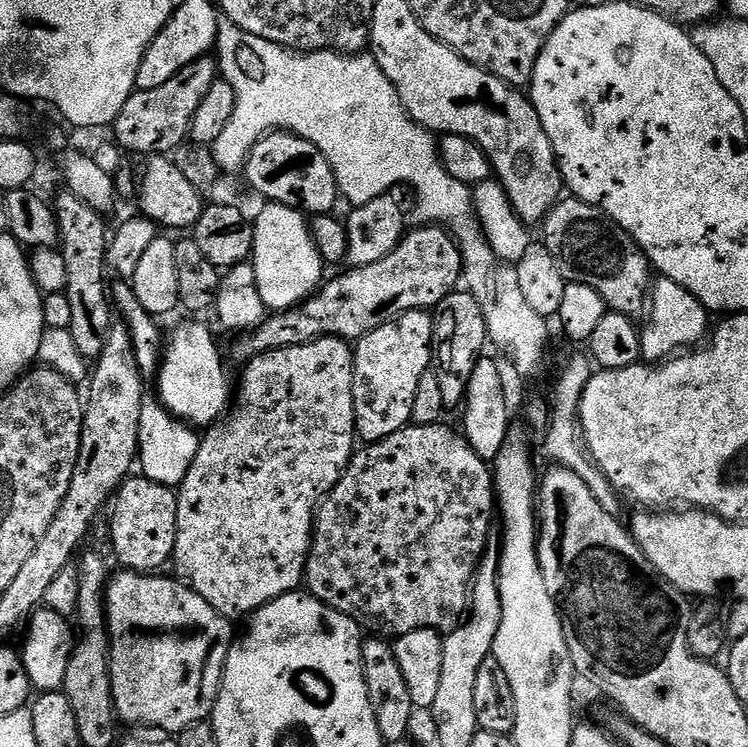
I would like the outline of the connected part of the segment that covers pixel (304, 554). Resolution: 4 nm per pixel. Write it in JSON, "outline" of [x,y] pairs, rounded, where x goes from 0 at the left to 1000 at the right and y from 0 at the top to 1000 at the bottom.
{"outline":[[[432,450],[428,455],[416,455],[404,463],[388,463],[352,471],[332,483],[325,494],[326,505],[321,509],[321,521],[313,525],[313,545],[293,565],[282,569],[271,580],[265,605],[259,612],[247,643],[239,648],[238,663],[238,715],[227,751],[235,759],[234,770],[253,787],[258,787],[270,801],[291,817],[291,822],[306,827],[316,825],[336,826],[338,819],[356,811],[362,803],[370,803],[384,793],[397,791],[406,778],[406,759],[412,751],[412,738],[417,735],[417,704],[422,695],[422,683],[428,671],[453,645],[465,628],[479,600],[476,582],[476,556],[473,554],[473,485],[472,462],[451,450]]]}

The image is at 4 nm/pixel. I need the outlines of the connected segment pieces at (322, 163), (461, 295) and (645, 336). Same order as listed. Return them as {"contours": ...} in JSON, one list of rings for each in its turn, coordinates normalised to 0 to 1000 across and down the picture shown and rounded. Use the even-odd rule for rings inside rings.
{"contours":[[[[364,174],[357,182],[349,182],[348,189],[334,201],[324,236],[332,240],[333,249],[345,261],[354,262],[354,269],[388,276],[413,290],[440,288],[448,280],[444,277],[449,268],[456,266],[449,234],[441,217],[436,217],[430,201],[392,177]]],[[[623,388],[603,391],[580,414],[578,431],[578,470],[580,473],[580,497],[591,522],[591,538],[595,548],[614,548],[626,527],[628,501],[644,479],[642,471],[647,461],[654,459],[650,426],[644,426],[644,410]]],[[[882,369],[872,376],[865,423],[866,430],[858,434],[856,446],[858,458],[856,479],[857,483],[866,487],[884,486],[921,463],[934,462],[949,444],[949,434],[947,439],[949,419],[941,407],[933,404],[933,399],[928,399],[928,394],[922,394],[922,388],[917,388],[917,383],[906,383],[906,378],[889,369]]]]}

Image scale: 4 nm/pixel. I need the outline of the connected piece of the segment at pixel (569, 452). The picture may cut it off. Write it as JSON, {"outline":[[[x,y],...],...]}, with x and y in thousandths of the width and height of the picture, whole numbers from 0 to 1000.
{"outline":[[[781,474],[767,478],[750,495],[749,505],[743,509],[743,521],[738,525],[738,535],[735,534],[738,545],[735,572],[730,578],[733,585],[727,589],[727,605],[738,614],[737,620],[742,625],[767,629],[767,635],[773,635],[773,640],[778,640],[778,645],[783,645],[783,651],[789,651],[789,661],[794,661],[794,667],[799,667],[799,677],[805,677],[805,683],[810,683],[810,688],[828,692],[830,689],[829,675],[832,676],[832,665],[820,653],[816,644],[807,639],[805,629],[799,629],[797,622],[791,620],[786,601],[781,597],[781,586],[773,566],[775,534],[783,522],[783,511],[789,511],[793,497],[794,489],[790,481]]]}

